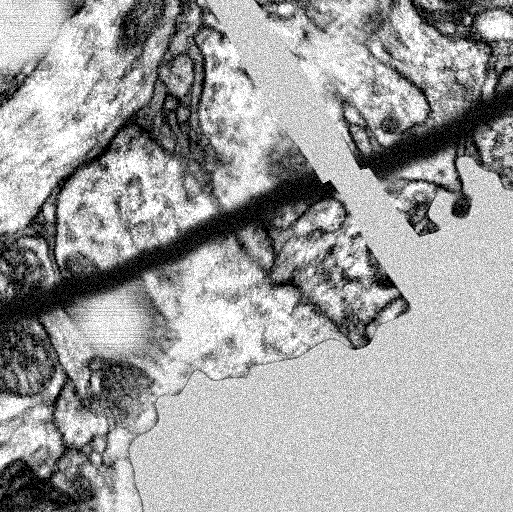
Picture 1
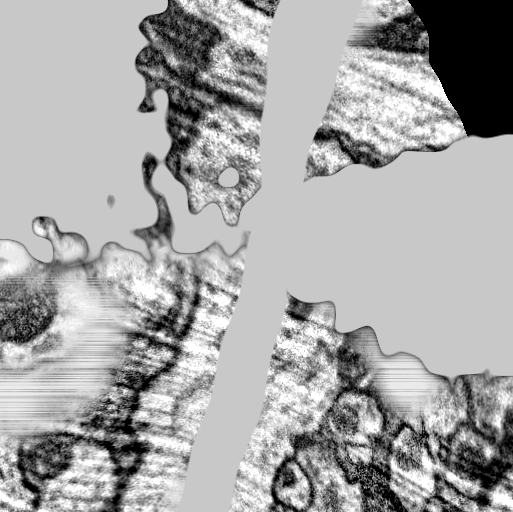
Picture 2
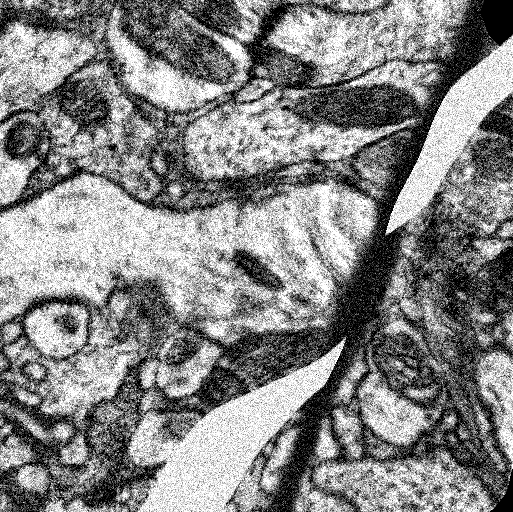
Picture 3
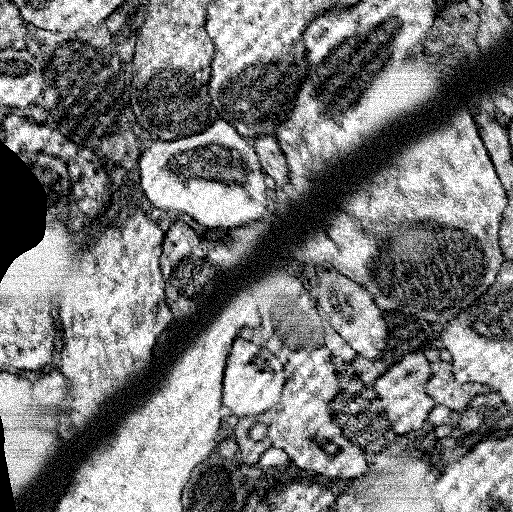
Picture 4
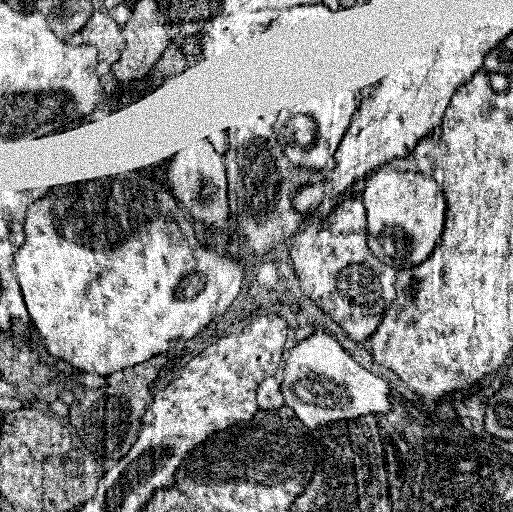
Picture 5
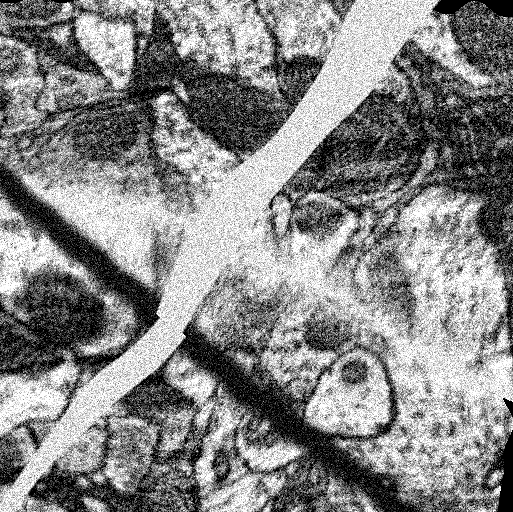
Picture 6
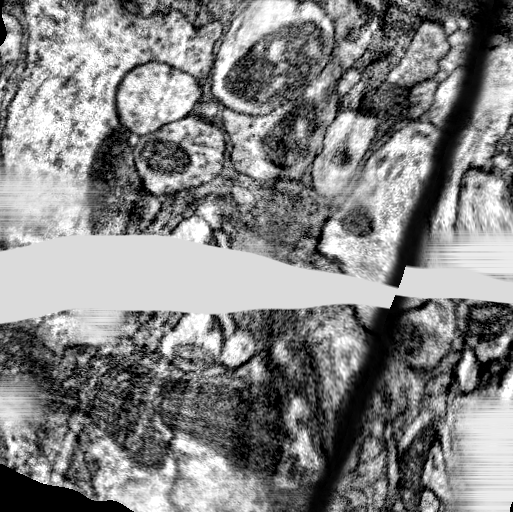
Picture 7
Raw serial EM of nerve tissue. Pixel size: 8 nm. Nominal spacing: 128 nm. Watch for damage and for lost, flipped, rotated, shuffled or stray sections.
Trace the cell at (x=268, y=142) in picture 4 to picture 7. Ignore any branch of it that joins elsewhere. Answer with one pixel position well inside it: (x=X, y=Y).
(x=237, y=349)

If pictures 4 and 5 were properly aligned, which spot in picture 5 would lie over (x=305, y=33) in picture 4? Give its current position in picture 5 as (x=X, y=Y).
(x=199, y=489)

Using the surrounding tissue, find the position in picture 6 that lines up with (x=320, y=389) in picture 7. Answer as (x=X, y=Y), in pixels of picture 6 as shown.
(x=155, y=143)

